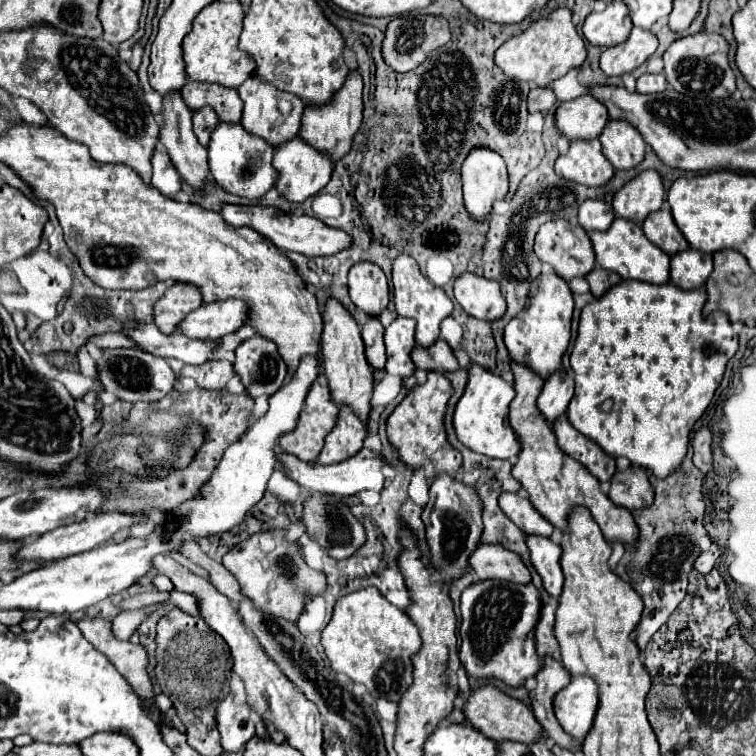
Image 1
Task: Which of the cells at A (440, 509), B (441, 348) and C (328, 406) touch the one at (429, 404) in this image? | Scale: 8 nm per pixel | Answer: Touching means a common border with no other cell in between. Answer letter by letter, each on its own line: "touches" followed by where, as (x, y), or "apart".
A: touches (447, 473)
B: touches (438, 371)
C: apart

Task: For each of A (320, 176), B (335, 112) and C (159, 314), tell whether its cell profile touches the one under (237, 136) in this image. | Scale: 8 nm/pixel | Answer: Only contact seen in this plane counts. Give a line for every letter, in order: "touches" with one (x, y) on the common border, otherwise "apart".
A: touches (274, 167)
B: apart
C: apart

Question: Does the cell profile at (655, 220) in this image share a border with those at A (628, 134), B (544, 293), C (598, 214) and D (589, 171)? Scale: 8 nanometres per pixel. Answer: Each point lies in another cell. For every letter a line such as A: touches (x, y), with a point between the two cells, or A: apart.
A: apart
B: apart
C: apart
D: apart

